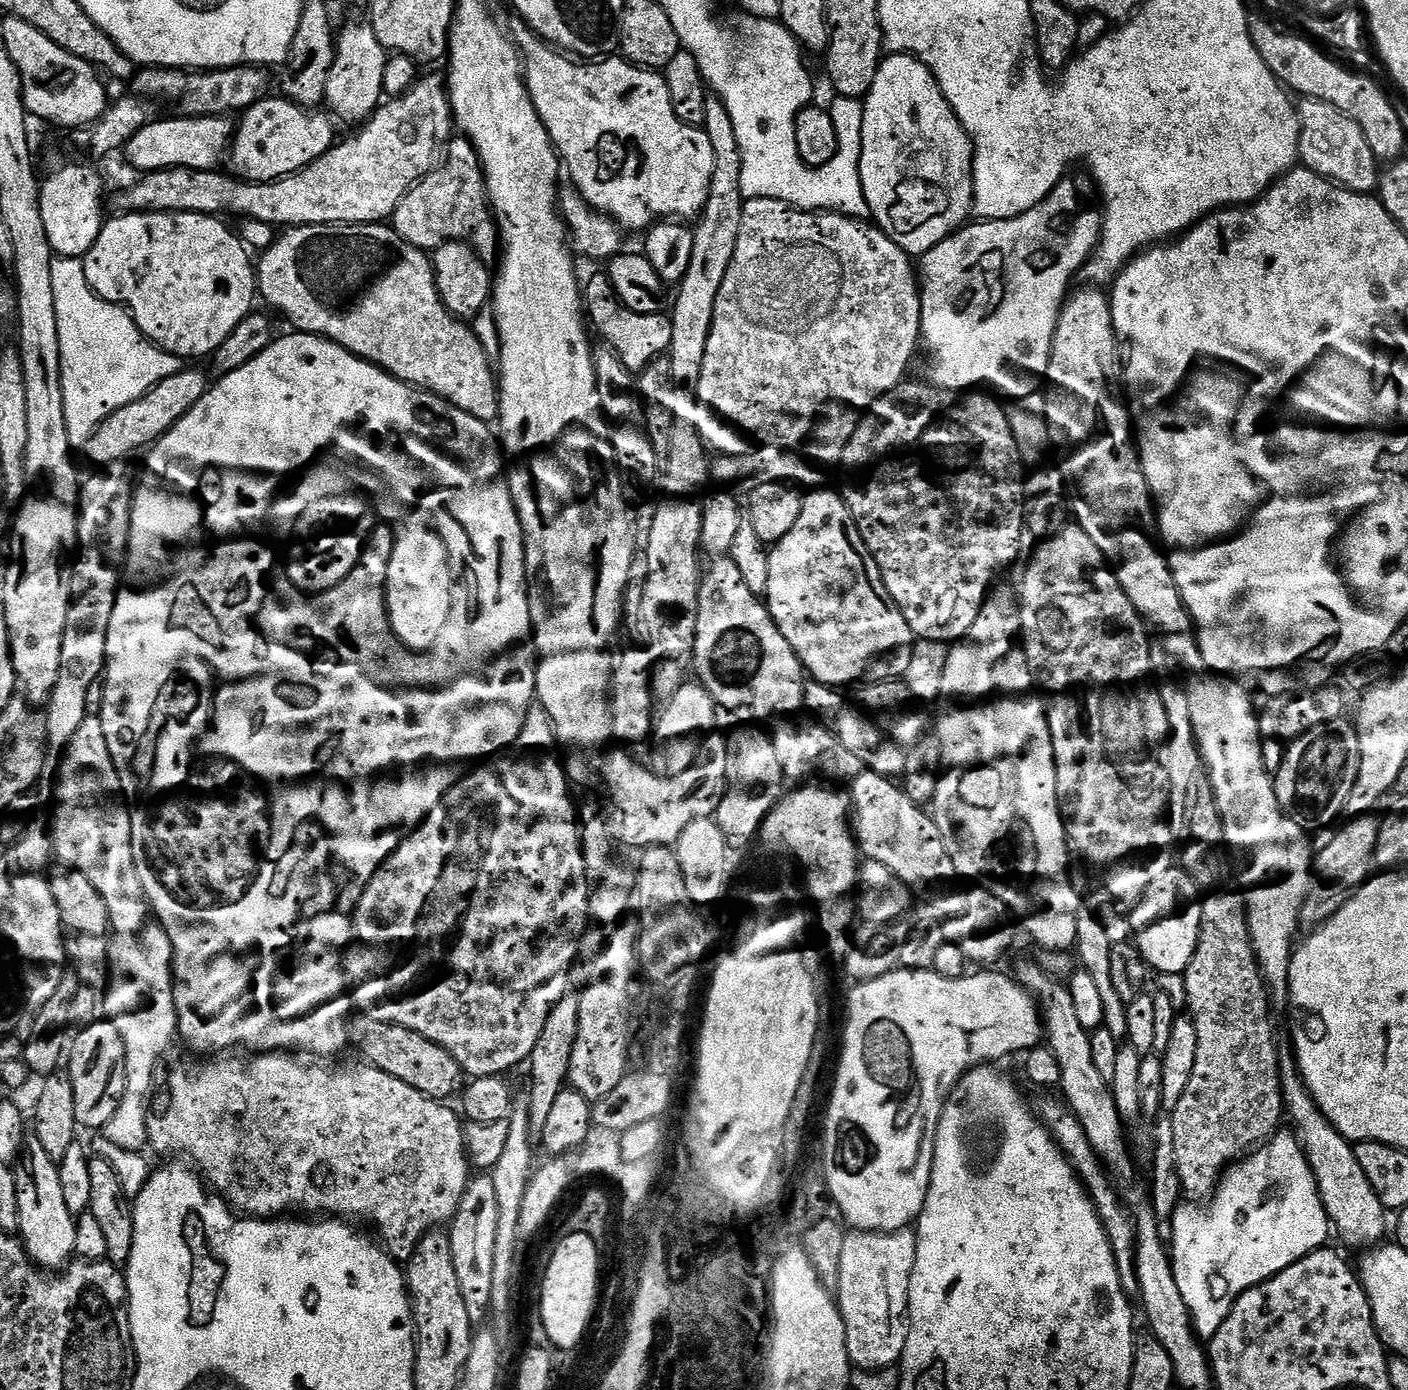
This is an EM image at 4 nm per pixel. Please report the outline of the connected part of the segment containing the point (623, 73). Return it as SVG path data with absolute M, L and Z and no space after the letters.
M520 26L516 36L514 32L514 43L522 57L522 71L524 73L524 84L528 87L530 98L550 134L553 146L562 161L563 167L572 175L575 191L597 212L604 213L610 220L616 221L621 229L629 228L632 232L643 233L653 224L675 218L680 222L688 222L699 217L700 211L706 206L706 198L710 194L710 178L714 178L714 146L710 146L710 138L705 134L703 127L687 124L674 114L674 102L670 102L670 90L666 86L663 75L659 71L647 68L637 68L623 58L604 58L599 62L577 62L569 58L565 53L555 49L546 41L541 40L531 28Z

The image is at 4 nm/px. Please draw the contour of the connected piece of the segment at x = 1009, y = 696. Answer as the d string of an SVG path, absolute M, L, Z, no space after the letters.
M999 588L985 600L978 618L974 618L974 626L970 626L964 638L947 649L941 688L944 713L940 716L938 735L947 767L976 768L985 764L1000 776L941 775L930 815L938 830L942 830L957 877L984 880L985 890L997 896L1024 923L1034 943L1041 944L1044 950L1063 953L1076 943L1076 913L1081 911L1082 896L1074 890L1070 875L1070 845L1058 802L1048 713L1041 697L1028 693L1034 688L1034 681L1024 649L1018 643L1022 636L1018 596L1013 589L1011 592Z

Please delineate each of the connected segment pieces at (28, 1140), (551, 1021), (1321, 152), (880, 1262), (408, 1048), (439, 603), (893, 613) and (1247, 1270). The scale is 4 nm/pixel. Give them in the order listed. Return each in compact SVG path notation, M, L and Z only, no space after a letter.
M35 1134L25 1135L20 1159L14 1165L18 1190L18 1229L32 1263L45 1270L60 1270L73 1259L76 1217L70 1214L62 1195L62 1178L57 1161L42 1150Z
M569 990L558 1006L550 1012L546 1026L538 1037L538 1046L534 1046L530 1057L532 1064L532 1081L528 1084L526 1095L528 1097L528 1113L530 1114L530 1130L533 1134L543 1133L546 1122L558 1094L562 1094L568 1084L568 1071L570 1070L570 1054L574 1054L574 1038L578 1038L578 1018L580 1017L580 998L575 991Z
M1304 98L1299 101L1300 159L1299 163L1319 176L1325 176L1333 184L1348 188L1351 192L1372 194L1380 183L1381 165L1376 159L1366 134L1342 110L1321 100Z
M912 1230L902 1232L858 1232L849 1231L843 1243L841 1265L838 1273L838 1284L835 1293L838 1295L840 1313L846 1326L846 1350L848 1359L860 1370L879 1370L882 1368L891 1368L904 1355L906 1338L908 1337L908 1295L910 1294L910 1274L914 1270L914 1258L916 1257L916 1233Z
M357 1015L350 1024L350 1044L361 1052L363 1059L373 1068L382 1070L414 1090L422 1090L430 1098L441 1102L451 1101L451 1096L459 1097L466 1084L466 1073L456 1064L456 1059L442 1046L414 1034L402 1026L383 1024L369 1016Z
M417 524L395 531L385 596L391 628L408 649L425 652L441 641L440 636L448 626L453 583L448 551L436 532Z
M812 490L804 496L804 509L798 514L798 522L794 522L794 530L786 534L778 543L770 548L770 582L766 593L768 612L774 618L778 630L782 630L782 638L790 642L794 654L798 654L800 661L804 663L804 671L811 679L819 684L830 684L833 686L844 686L840 684L852 684L855 680L863 681L865 678L900 678L910 664L914 637L906 618L902 618L902 610L890 598L890 590L886 590L886 582L882 582L882 574L878 562L870 554L850 510L846 506L843 495L839 491L824 492L825 490Z
M1277 1131L1271 1140L1260 1145L1243 1160L1232 1165L1220 1177L1216 1194L1203 1206L1182 1202L1170 1221L1170 1255L1174 1278L1186 1310L1192 1319L1192 1329L1201 1341L1207 1342L1218 1334L1218 1326L1226 1322L1234 1302L1246 1290L1274 1278L1286 1266L1294 1266L1306 1254L1329 1243L1330 1225L1310 1162L1304 1157L1304 1147L1295 1131Z

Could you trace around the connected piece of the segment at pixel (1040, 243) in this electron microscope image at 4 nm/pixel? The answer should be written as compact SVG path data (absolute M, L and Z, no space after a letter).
M1069 174L1054 186L1054 190L1038 206L1026 210L1026 214L1015 216L1009 220L986 220L972 222L967 226L947 236L938 246L931 248L918 264L918 287L920 290L920 338L922 348L928 351L928 376L927 383L936 388L949 388L952 392L965 390L984 390L988 388L1001 397L1008 396L1012 400L1021 400L1027 396L1035 396L1041 391L1048 375L1048 363L1052 353L1052 339L1058 326L1060 309L1073 287L1072 279L1087 265L1089 256L1096 250L1100 240L1102 227L1102 212L1098 207L1098 189L1091 175L1076 176Z

